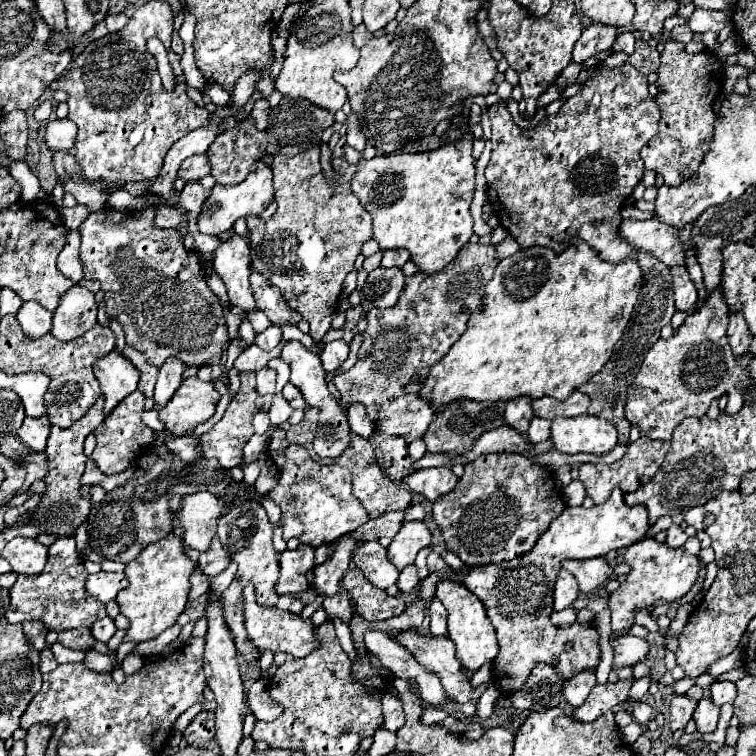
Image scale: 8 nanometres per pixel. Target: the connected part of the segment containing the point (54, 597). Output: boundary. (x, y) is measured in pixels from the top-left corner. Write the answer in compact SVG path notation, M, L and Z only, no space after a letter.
M57 538L49 548L49 560L41 574L17 576L11 592L11 604L5 614L9 622L41 620L49 630L69 630L69 628L91 628L93 622L107 616L105 604L87 596L81 588L81 578L87 578L83 558L75 546L75 538Z

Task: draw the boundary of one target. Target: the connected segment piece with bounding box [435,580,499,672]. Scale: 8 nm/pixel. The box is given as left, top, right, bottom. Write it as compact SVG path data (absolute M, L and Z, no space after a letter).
M441 580L437 584L437 592L435 596L443 602L443 606L449 612L449 638L453 640L455 648L457 648L457 660L463 664L465 670L475 672L477 668L481 668L485 662L491 662L497 656L497 640L495 640L495 628L487 618L487 612L481 604L481 600L471 594L461 582L455 580Z

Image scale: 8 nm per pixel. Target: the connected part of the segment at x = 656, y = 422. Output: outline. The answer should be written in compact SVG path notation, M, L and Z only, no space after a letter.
M713 290L707 302L693 314L689 314L683 322L683 326L667 340L661 342L657 340L651 350L645 354L645 360L633 380L633 384L627 388L627 404L625 404L625 418L631 424L637 424L641 428L641 434L653 440L671 440L671 432L677 424L681 424L685 418L701 418L705 416L711 400L719 398L721 394L729 396L731 406L727 406L727 412L737 412L743 402L745 402L745 386L747 382L747 372L749 372L749 362L753 360L753 352L747 350L741 358L733 358L733 352L729 350L727 342L727 306L725 306L725 296L721 290Z

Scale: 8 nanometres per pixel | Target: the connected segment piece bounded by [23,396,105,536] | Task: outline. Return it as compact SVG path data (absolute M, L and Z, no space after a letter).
M103 396L97 398L97 402L89 408L89 412L77 420L73 426L69 428L51 428L51 434L49 434L49 440L47 440L47 448L45 448L45 456L49 460L49 474L45 476L45 482L47 482L47 490L43 494L43 502L39 506L39 510L33 514L33 516L25 516L23 520L29 524L29 522L35 522L37 518L43 520L43 528L41 532L43 534L53 534L53 536L65 536L65 534L71 534L71 530L75 530L89 514L91 510L91 500L83 498L79 494L79 478L83 474L83 468L85 468L85 460L87 456L83 454L83 440L87 434L91 434L105 418L103 414Z

